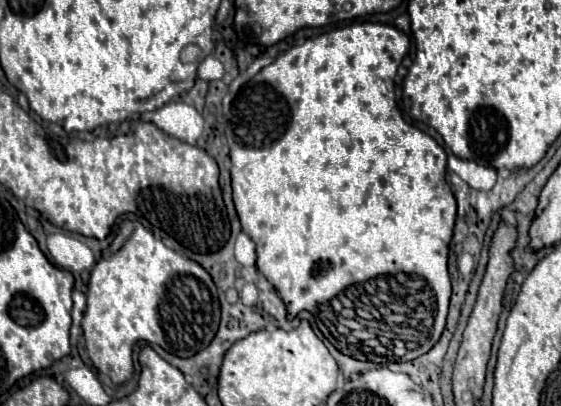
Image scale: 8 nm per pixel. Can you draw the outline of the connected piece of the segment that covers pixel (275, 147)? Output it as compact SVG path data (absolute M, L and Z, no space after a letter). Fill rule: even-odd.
M353 22L343 28L335 28L317 38L307 40L301 46L291 48L281 54L273 64L265 66L259 74L255 74L233 100L229 118L227 118L227 146L231 156L231 184L233 184L233 202L243 226L243 232L257 244L257 270L275 286L279 296L287 304L287 318L293 320L297 312L311 312L323 336L343 354L375 362L379 366L389 362L409 362L423 354L427 354L441 338L445 330L449 298L451 298L451 282L447 272L447 252L453 236L453 224L457 214L457 204L453 192L445 182L447 172L447 154L445 150L425 132L407 124L395 102L395 76L403 58L409 52L409 38L395 26L377 24L377 22ZM355 322L363 326L371 336L355 336ZM369 338L377 344L375 348L367 348Z

